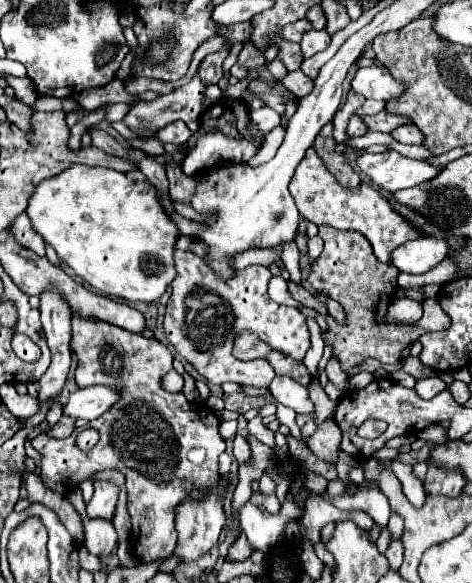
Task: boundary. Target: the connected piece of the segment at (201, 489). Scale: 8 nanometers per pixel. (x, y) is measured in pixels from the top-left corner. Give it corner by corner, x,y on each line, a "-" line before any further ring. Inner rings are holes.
73,313
69,347
77,355
75,381
79,388
89,385
119,385
123,397
105,415
87,423
89,427
99,431
99,441
89,453
81,453
81,449
77,449
75,435
67,439
53,439
41,433
31,439
31,445
43,455
41,479
45,487
68,495
69,489
97,471
121,471
125,475
127,487
133,555
141,563
167,559
173,555
173,549
177,545
177,505
185,499
202,498
217,485
217,457
225,451
225,441
219,437
219,417
205,403
195,403
193,407
183,393
169,393
161,385
157,385
157,377
173,369
171,351
157,339
147,339
95,317
87,319
-
115,411
135,413
131,417
135,421
131,423
141,425
133,425
139,427
135,429
137,435
133,441
115,439

